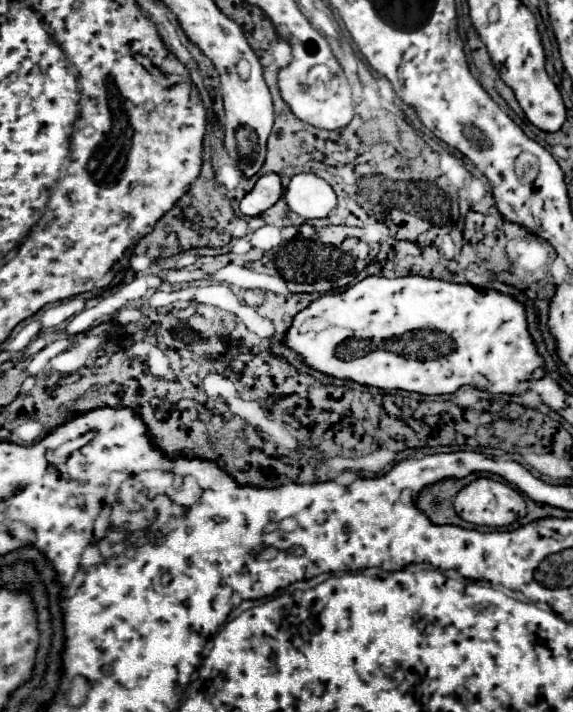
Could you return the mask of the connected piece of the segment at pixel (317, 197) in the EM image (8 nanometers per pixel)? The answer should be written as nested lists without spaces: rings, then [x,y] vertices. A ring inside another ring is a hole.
[[[296,174],[284,198],[288,208],[302,218],[326,218],[336,208],[332,186],[316,174]]]

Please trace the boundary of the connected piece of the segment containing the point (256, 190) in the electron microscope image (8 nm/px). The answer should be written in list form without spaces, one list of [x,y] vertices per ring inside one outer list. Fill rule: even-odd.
[[[270,172],[260,176],[254,188],[240,200],[240,210],[246,216],[260,216],[264,210],[274,206],[282,196],[282,180],[278,174]]]

